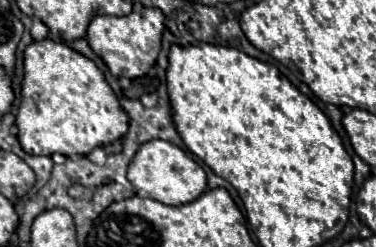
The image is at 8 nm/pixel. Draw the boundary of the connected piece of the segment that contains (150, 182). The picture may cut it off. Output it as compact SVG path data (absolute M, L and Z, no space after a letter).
M148 140L140 144L138 152L134 154L126 178L136 188L138 196L146 196L152 200L158 200L162 204L180 206L196 200L206 190L206 174L198 162L194 162L190 156L186 156L184 150L174 146L166 140Z

